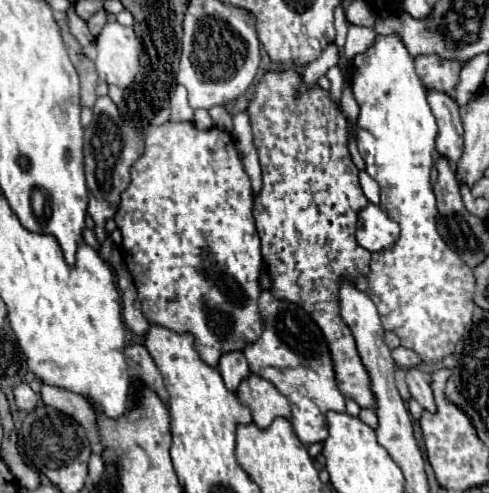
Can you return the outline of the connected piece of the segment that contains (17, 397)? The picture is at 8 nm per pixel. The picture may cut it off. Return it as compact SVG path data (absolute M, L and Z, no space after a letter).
M18 384L14 388L14 402L20 410L24 412L30 412L36 408L36 402L38 402L38 396L32 392L32 388L28 384Z

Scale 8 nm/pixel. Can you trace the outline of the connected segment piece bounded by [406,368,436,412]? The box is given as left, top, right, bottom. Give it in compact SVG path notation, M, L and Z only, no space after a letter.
M418 368L408 370L408 374L406 374L406 384L408 384L408 388L410 388L412 398L414 398L424 410L428 410L428 412L436 412L436 404L434 404L432 388L430 388L430 384L426 382L422 370L418 370Z

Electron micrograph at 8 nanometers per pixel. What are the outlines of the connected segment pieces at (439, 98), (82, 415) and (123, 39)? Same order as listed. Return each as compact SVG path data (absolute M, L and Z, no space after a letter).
M428 92L428 102L432 108L432 114L438 122L438 140L436 150L440 156L444 156L450 164L456 164L456 160L462 156L462 120L458 114L458 104L452 96L440 94L440 92Z
M42 384L40 396L46 406L52 406L52 408L72 416L86 430L86 436L90 440L94 454L104 452L104 446L100 444L98 426L96 426L96 412L94 412L94 408L90 408L90 404L82 396L68 392L68 390L58 390L56 386L46 386L46 384Z
M106 24L96 38L94 66L100 80L118 88L132 86L140 72L140 54L142 46L132 28Z

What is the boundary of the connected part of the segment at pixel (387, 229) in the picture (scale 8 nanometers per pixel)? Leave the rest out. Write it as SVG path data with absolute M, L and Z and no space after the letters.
M368 204L366 208L360 210L356 240L368 252L378 252L394 246L398 234L400 226L392 218L388 218L388 214L382 212L380 206Z

